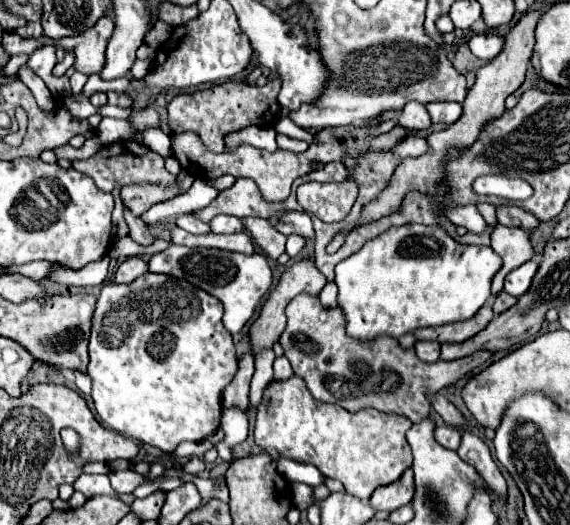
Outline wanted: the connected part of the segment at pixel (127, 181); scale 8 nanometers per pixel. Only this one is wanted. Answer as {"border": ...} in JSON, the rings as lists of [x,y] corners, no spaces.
{"border":[[[104,145],[100,151],[96,151],[90,159],[86,161],[72,161],[72,167],[84,175],[90,175],[96,183],[96,187],[100,187],[102,191],[112,191],[116,185],[124,187],[124,185],[164,185],[164,187],[172,187],[176,185],[176,175],[168,173],[164,169],[164,163],[166,163],[166,157],[160,157],[156,155],[156,151],[148,149],[148,147],[142,147],[140,153],[130,153],[130,151],[124,151],[120,155],[116,155],[116,149],[112,149],[116,145]]]}

